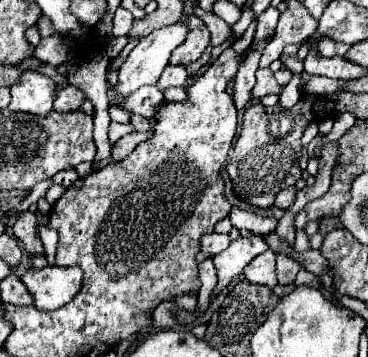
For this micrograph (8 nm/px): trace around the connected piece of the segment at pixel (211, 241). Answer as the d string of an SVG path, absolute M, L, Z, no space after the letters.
M209 234L207 238L203 238L201 242L201 252L207 252L211 256L223 252L227 246L231 244L229 234Z

